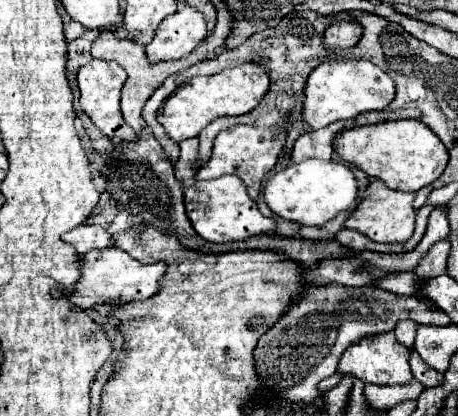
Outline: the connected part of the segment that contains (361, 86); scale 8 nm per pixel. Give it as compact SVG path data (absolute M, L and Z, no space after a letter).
M339 60L339 62L323 62L317 66L305 84L305 106L303 118L305 122L317 130L331 122L353 118L361 112L383 110L395 98L393 80L377 68L369 60Z

